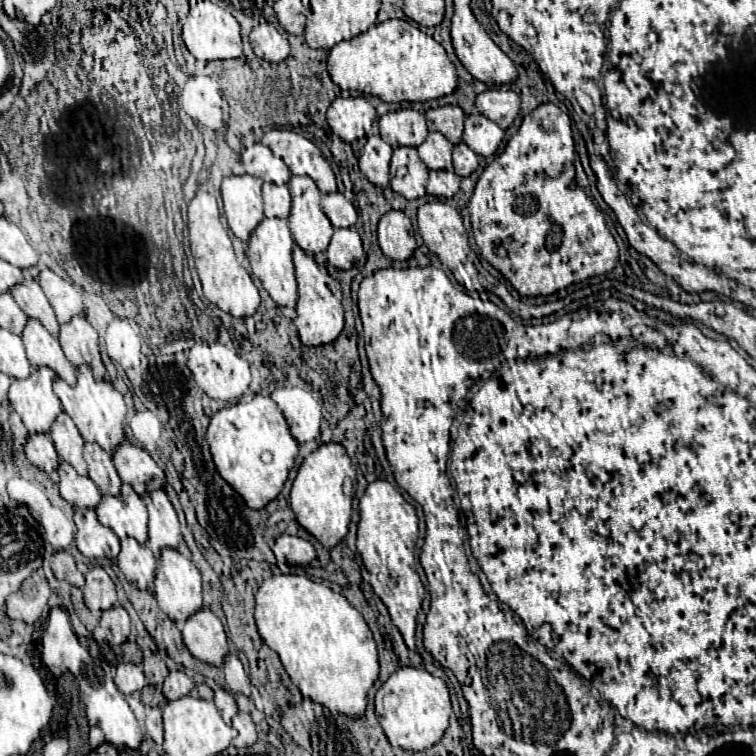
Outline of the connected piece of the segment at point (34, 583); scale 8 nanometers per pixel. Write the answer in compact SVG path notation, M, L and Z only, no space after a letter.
M36 571L34 575L30 575L30 579L26 579L26 583L22 583L22 587L14 595L10 595L6 603L8 617L22 619L28 625L34 625L42 615L48 597L50 597L48 581L42 571Z

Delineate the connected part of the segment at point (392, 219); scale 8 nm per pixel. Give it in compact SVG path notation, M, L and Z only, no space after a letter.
M394 209L384 213L378 223L378 243L386 257L406 261L416 249L410 219L402 211Z

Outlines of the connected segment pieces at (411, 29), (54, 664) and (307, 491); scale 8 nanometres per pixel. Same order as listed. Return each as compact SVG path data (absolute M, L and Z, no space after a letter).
M388 19L370 27L366 33L334 45L328 53L328 73L340 89L362 91L386 103L428 101L456 89L458 77L444 47L416 25Z
M64 609L50 611L48 625L42 635L42 661L54 675L62 675L68 669L78 679L80 699L86 705L88 723L90 723L90 727L100 727L110 745L114 745L118 751L140 747L140 743L144 739L144 731L140 729L138 719L134 717L124 695L118 691L114 679L110 675L106 675L102 665L96 663L96 659L90 657L90 653L78 643L76 635L72 631L72 625L70 625L70 617Z
M324 443L316 451L312 451L298 469L298 475L292 483L290 507L296 515L296 521L316 537L324 549L336 547L348 533L348 525L352 519L352 497L354 497L356 471L346 455L346 449L338 443Z

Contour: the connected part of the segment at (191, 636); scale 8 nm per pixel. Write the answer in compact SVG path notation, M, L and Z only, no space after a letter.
M198 609L182 625L182 637L190 653L210 665L222 665L224 655L228 653L226 633L220 619L212 609Z

